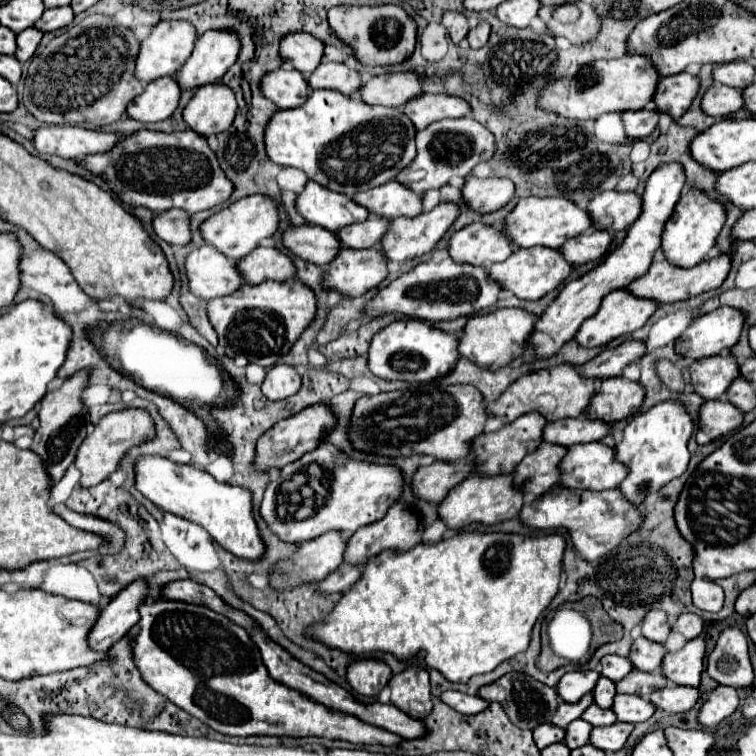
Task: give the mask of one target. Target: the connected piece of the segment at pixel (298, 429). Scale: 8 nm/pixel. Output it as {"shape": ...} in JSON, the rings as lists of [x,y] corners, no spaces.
{"shape":[[[308,406],[308,410],[302,410],[298,412],[296,416],[290,416],[282,422],[278,422],[276,426],[272,426],[268,432],[264,432],[260,438],[258,438],[258,444],[256,444],[256,458],[254,458],[254,468],[258,472],[270,472],[272,468],[284,468],[286,464],[302,458],[306,452],[314,450],[324,434],[336,424],[336,416],[330,414],[330,408],[328,406]]]}

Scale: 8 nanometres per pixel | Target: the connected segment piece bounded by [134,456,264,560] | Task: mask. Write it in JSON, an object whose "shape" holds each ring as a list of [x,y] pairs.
{"shape":[[[162,456],[138,458],[134,464],[134,474],[136,490],[150,502],[154,502],[160,510],[170,510],[180,518],[198,522],[222,548],[236,554],[238,558],[246,560],[262,558],[264,544],[258,536],[258,526],[252,516],[252,498],[248,490],[222,484],[196,466],[174,464],[172,460]]]}

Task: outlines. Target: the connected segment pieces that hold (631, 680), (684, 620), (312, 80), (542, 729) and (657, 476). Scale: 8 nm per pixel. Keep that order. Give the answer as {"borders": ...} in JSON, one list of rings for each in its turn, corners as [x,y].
{"borders":[[[[632,670],[626,678],[622,678],[616,684],[616,692],[618,694],[636,694],[640,698],[648,698],[654,690],[660,690],[664,686],[666,686],[666,678],[662,678],[660,672],[646,674],[646,672]]],[[[682,614],[682,616],[674,622],[672,630],[678,630],[686,640],[692,640],[692,638],[700,636],[700,632],[704,630],[704,622],[702,622],[702,618],[696,616],[696,614]]],[[[340,62],[320,64],[308,78],[308,86],[312,90],[328,88],[328,90],[338,90],[346,96],[352,96],[360,84],[362,84],[360,74],[356,70],[350,70],[346,64],[340,64]]],[[[542,724],[538,728],[534,728],[534,742],[538,746],[538,750],[544,750],[546,746],[554,744],[554,742],[562,742],[562,734],[564,730],[558,730],[558,726],[554,724]]],[[[660,402],[652,406],[650,410],[638,414],[632,422],[624,428],[624,438],[616,444],[616,462],[624,464],[630,472],[620,484],[620,492],[624,498],[640,506],[648,492],[658,492],[664,484],[668,484],[672,478],[678,478],[686,472],[688,466],[688,438],[692,436],[694,424],[680,402]]]]}

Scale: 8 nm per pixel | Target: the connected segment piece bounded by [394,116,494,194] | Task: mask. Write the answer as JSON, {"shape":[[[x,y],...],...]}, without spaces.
{"shape":[[[464,116],[456,120],[440,120],[426,126],[424,130],[418,130],[416,148],[418,156],[414,158],[414,162],[410,162],[410,166],[396,174],[394,180],[408,186],[412,192],[424,194],[430,188],[444,186],[452,176],[466,178],[478,162],[490,160],[494,156],[494,136],[472,116]]]}

